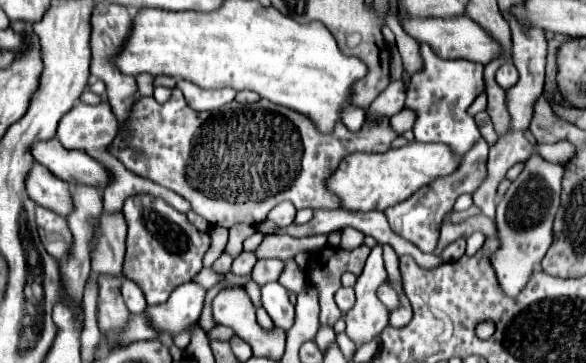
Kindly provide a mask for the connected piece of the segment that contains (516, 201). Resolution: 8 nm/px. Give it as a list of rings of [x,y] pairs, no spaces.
[[[532,155],[524,163],[524,171],[512,181],[510,189],[496,207],[496,231],[500,247],[490,255],[490,263],[506,297],[518,297],[520,291],[524,291],[532,271],[536,265],[540,267],[540,261],[552,243],[552,221],[560,205],[562,175],[562,165],[554,165],[538,155]]]

